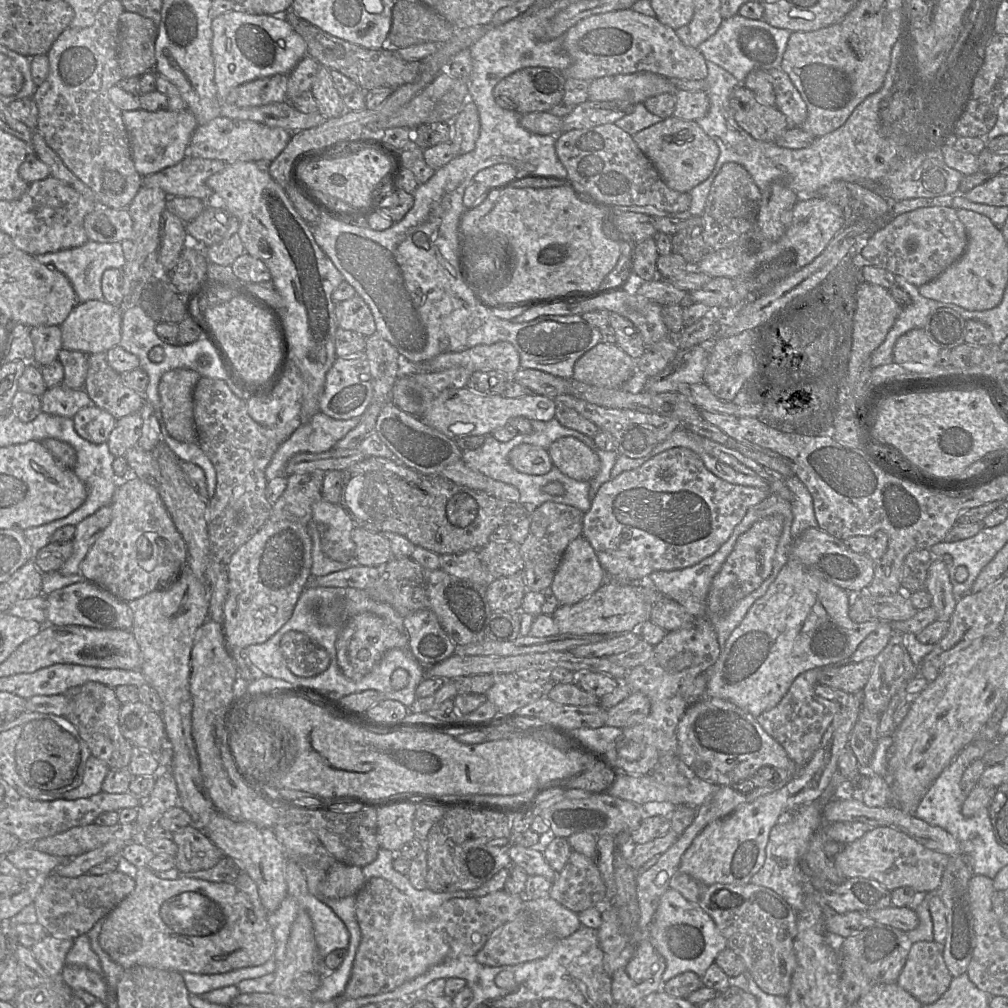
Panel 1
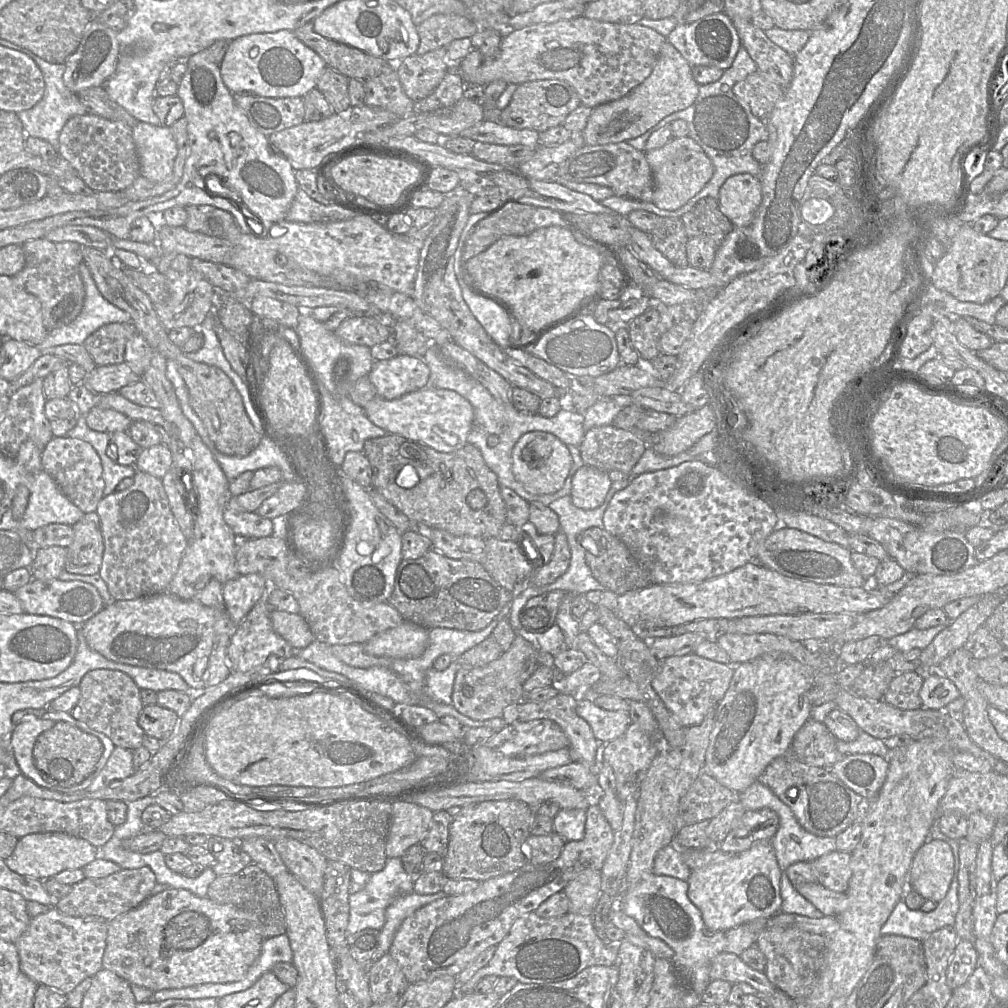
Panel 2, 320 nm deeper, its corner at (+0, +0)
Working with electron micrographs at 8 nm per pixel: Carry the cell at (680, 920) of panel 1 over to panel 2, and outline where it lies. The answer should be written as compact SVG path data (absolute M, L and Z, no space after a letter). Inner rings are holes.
M649 873L626 889L619 907L651 937L664 941L674 951L671 959L676 971L695 993L701 995L708 983L709 964L724 948L724 931L713 932L703 921L700 910L688 899L688 883L671 876Z

